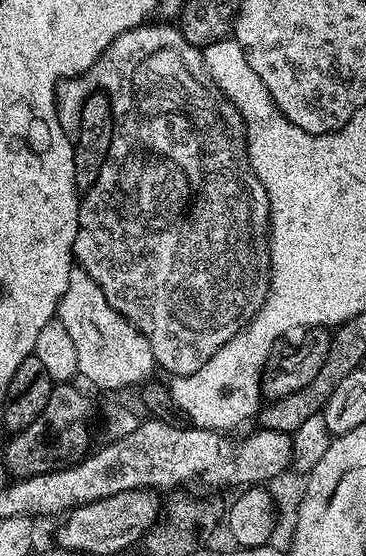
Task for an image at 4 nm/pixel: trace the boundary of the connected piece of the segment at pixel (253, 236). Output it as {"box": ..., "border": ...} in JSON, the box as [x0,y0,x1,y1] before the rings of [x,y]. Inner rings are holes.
{"box":[74,22,270,377],"border":[[[147,22],[130,32],[122,32],[116,37],[118,44],[118,69],[110,72],[109,83],[114,84],[114,89],[108,92],[110,97],[110,109],[114,119],[114,133],[112,134],[112,146],[108,150],[108,158],[96,178],[96,182],[85,189],[78,205],[78,233],[74,239],[74,260],[81,271],[88,273],[100,286],[100,290],[121,316],[133,324],[144,338],[148,338],[148,346],[152,346],[155,365],[171,377],[187,376],[228,338],[232,338],[245,328],[247,322],[264,306],[268,286],[270,285],[270,203],[264,186],[260,186],[260,178],[250,165],[248,150],[246,149],[246,127],[232,102],[216,86],[212,72],[206,68],[203,53],[193,48],[177,27],[165,28],[162,24]]]}

